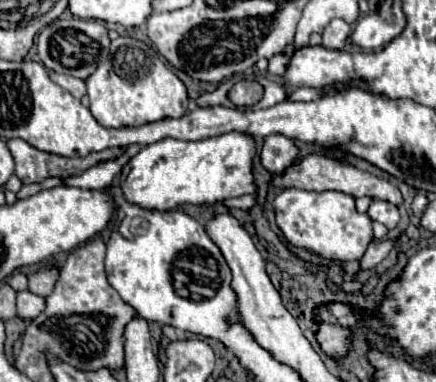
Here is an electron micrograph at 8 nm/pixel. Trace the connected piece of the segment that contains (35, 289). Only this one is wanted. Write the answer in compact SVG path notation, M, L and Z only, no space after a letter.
M41 269L29 275L29 291L41 297L47 297L55 287L57 275L59 275L59 269Z

